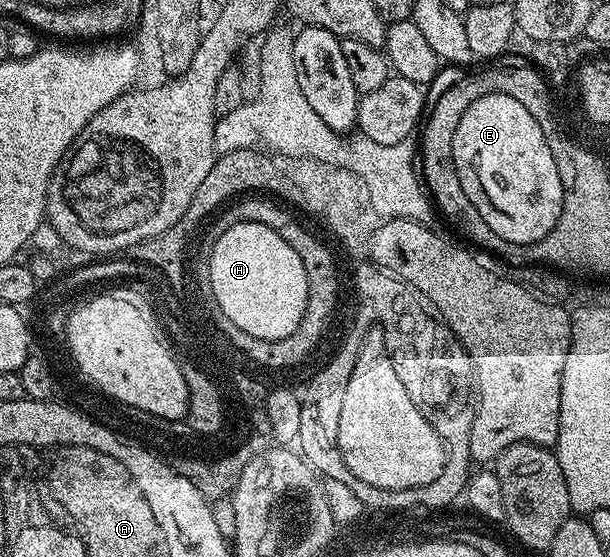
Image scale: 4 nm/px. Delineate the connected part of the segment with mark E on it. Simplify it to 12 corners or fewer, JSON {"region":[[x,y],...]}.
{"region":[[510,94],[460,116],[454,166],[498,238],[533,244],[566,189]]}

